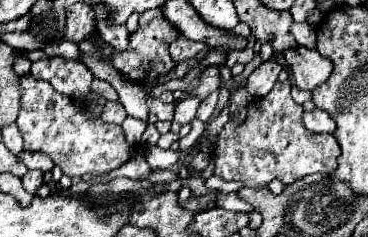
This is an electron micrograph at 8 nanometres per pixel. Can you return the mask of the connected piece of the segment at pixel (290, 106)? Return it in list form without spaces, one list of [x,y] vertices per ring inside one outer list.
[[[275,82],[273,90],[257,100],[251,100],[241,112],[231,114],[213,148],[213,176],[237,180],[245,186],[265,188],[271,180],[293,184],[309,174],[333,174],[341,148],[331,134],[313,134],[303,126],[301,106],[291,98],[291,82]]]

